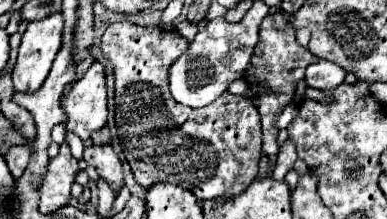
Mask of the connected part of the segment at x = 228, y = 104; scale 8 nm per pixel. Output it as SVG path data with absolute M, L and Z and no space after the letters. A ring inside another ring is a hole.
M114 22L102 36L102 52L114 66L116 76L116 128L124 156L140 186L158 182L178 184L190 190L198 200L216 200L240 194L258 174L262 130L260 114L246 96L224 92L206 108L188 108L178 104L168 90L168 70L172 62L188 48L176 30L160 26L136 26L132 22Z

